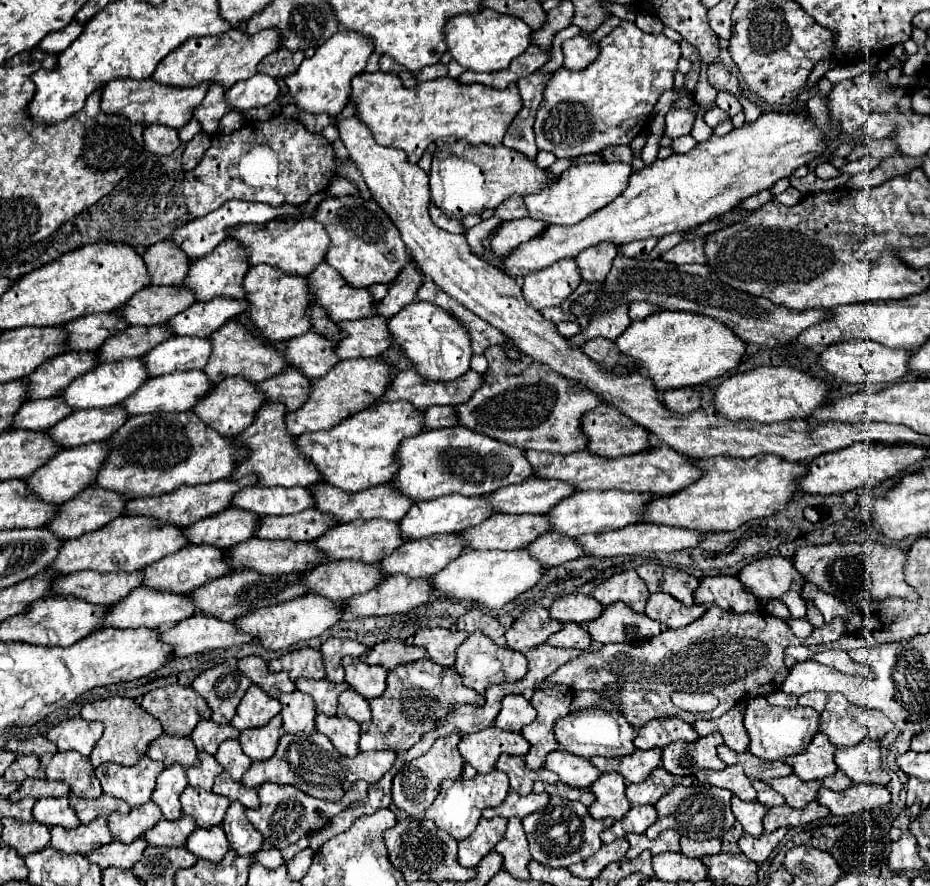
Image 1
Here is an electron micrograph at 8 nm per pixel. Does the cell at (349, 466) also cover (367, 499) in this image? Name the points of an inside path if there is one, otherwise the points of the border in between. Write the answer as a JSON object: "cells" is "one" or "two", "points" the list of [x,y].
{"cells":"two","points":[[321,481],[331,484],[333,487],[341,488],[346,492],[361,492],[362,490],[367,490],[372,486],[379,486],[385,483],[391,483]]}

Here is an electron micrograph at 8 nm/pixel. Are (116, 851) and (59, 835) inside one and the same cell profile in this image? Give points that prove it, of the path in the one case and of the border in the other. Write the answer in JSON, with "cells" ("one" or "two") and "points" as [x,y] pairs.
{"cells":"two","points":[[86,855],[115,840]]}

